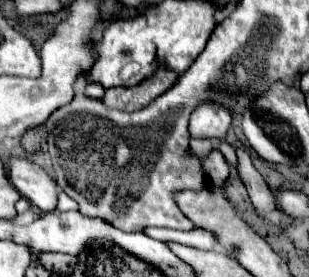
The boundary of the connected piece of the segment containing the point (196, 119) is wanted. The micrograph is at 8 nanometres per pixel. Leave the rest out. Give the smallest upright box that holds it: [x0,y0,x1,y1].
[190,101,232,139]

